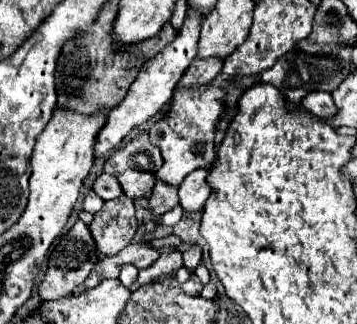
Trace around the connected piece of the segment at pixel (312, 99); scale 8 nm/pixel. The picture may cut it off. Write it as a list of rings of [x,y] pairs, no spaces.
[[[314,91],[314,93],[306,95],[302,99],[302,107],[308,109],[312,115],[322,117],[322,119],[332,119],[338,113],[338,109],[332,101],[332,95],[324,93],[324,91]]]

